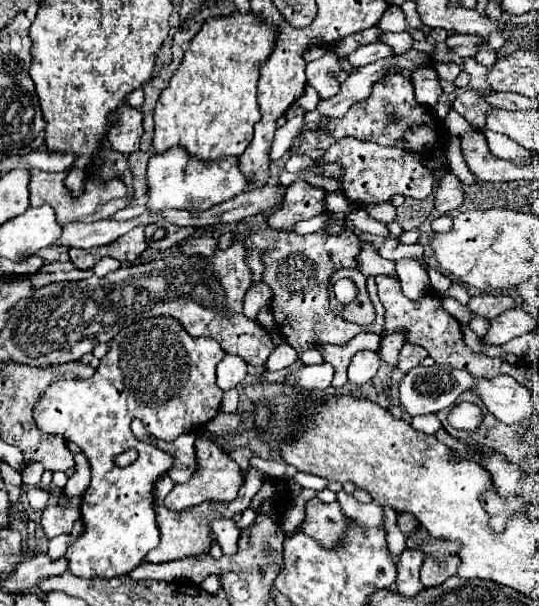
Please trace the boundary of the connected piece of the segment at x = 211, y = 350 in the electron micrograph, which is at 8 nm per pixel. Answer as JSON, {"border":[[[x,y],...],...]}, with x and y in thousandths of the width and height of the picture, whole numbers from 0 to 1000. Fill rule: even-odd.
{"border":[[[276,525],[254,535],[228,541],[202,568],[202,581],[187,591],[184,607],[161,627],[113,627],[98,630],[83,653],[65,667],[65,696],[87,716],[117,716],[128,729],[139,729],[169,766],[169,799],[154,815],[150,828],[150,858],[158,865],[158,881],[124,904],[128,944],[150,954],[213,954],[243,947],[254,931],[265,927],[276,908],[295,898],[295,871],[288,861],[288,795],[314,779],[325,762],[325,752],[258,729],[239,700],[247,690],[258,690],[269,700],[276,716],[317,729],[343,713],[365,713],[384,700],[410,673],[414,644],[399,634],[399,607],[414,594],[417,581],[391,558],[358,558],[343,548],[336,535],[321,525]],[[250,739],[258,746],[254,762],[236,772],[221,772],[210,762],[210,752]]]}

